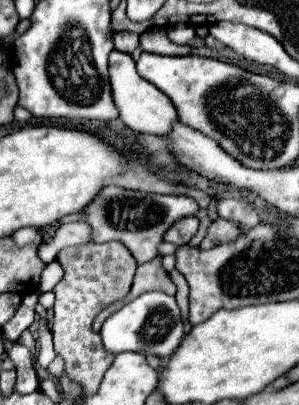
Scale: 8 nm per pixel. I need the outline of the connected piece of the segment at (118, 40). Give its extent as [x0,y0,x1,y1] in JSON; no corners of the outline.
[114,33,138,53]

